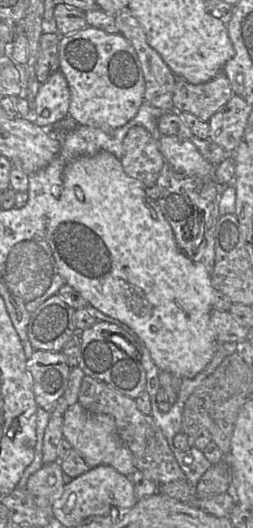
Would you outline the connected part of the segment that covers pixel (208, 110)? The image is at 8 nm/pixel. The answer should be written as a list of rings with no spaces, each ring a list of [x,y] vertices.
[[[223,71],[201,84],[191,84],[182,77],[176,77],[173,107],[176,111],[191,113],[202,121],[208,122],[233,94]]]

